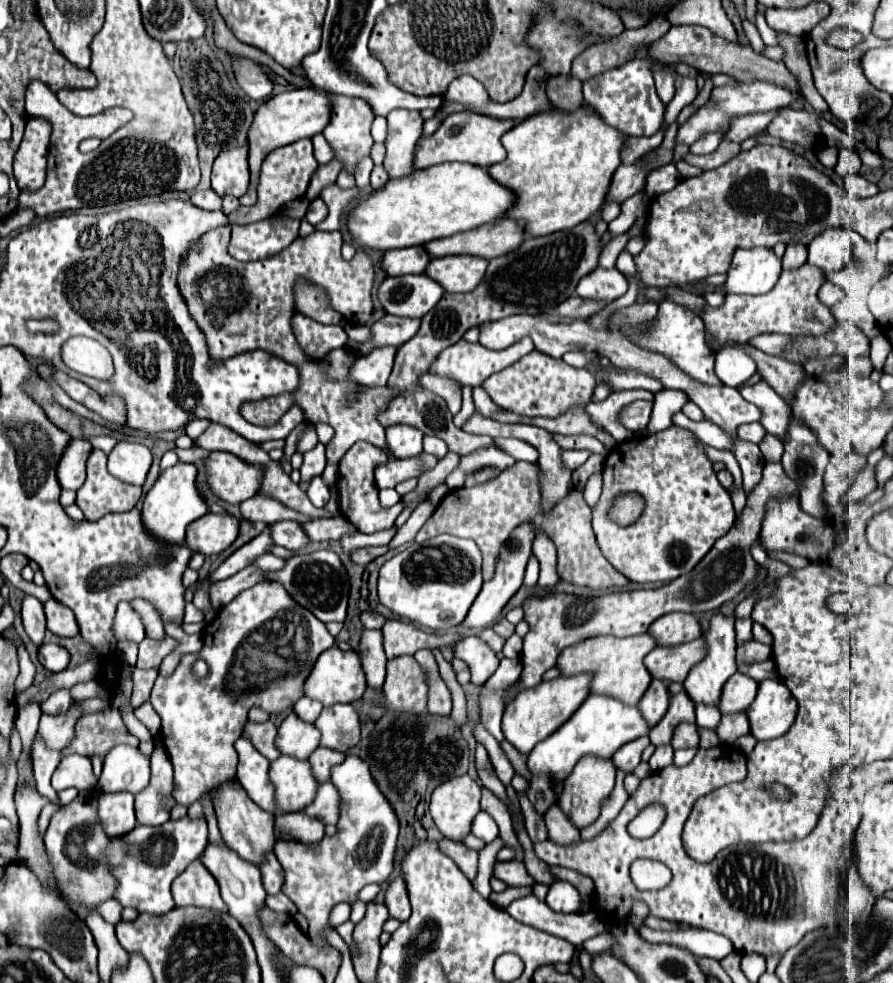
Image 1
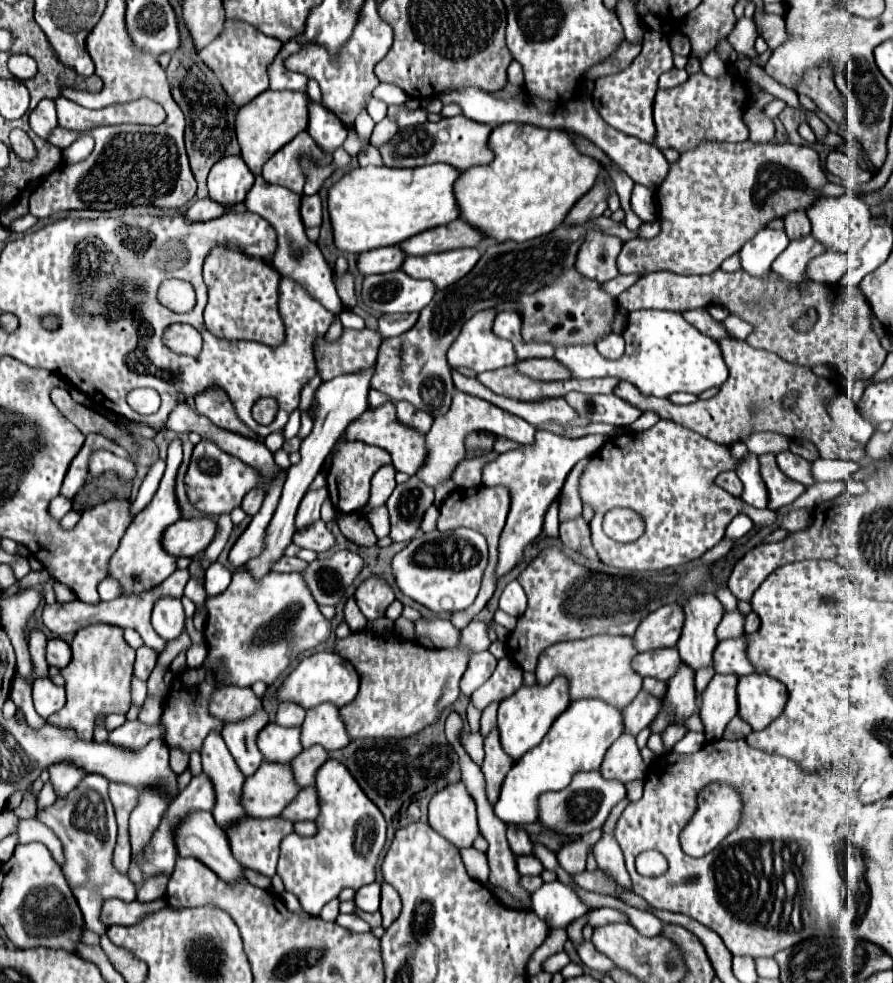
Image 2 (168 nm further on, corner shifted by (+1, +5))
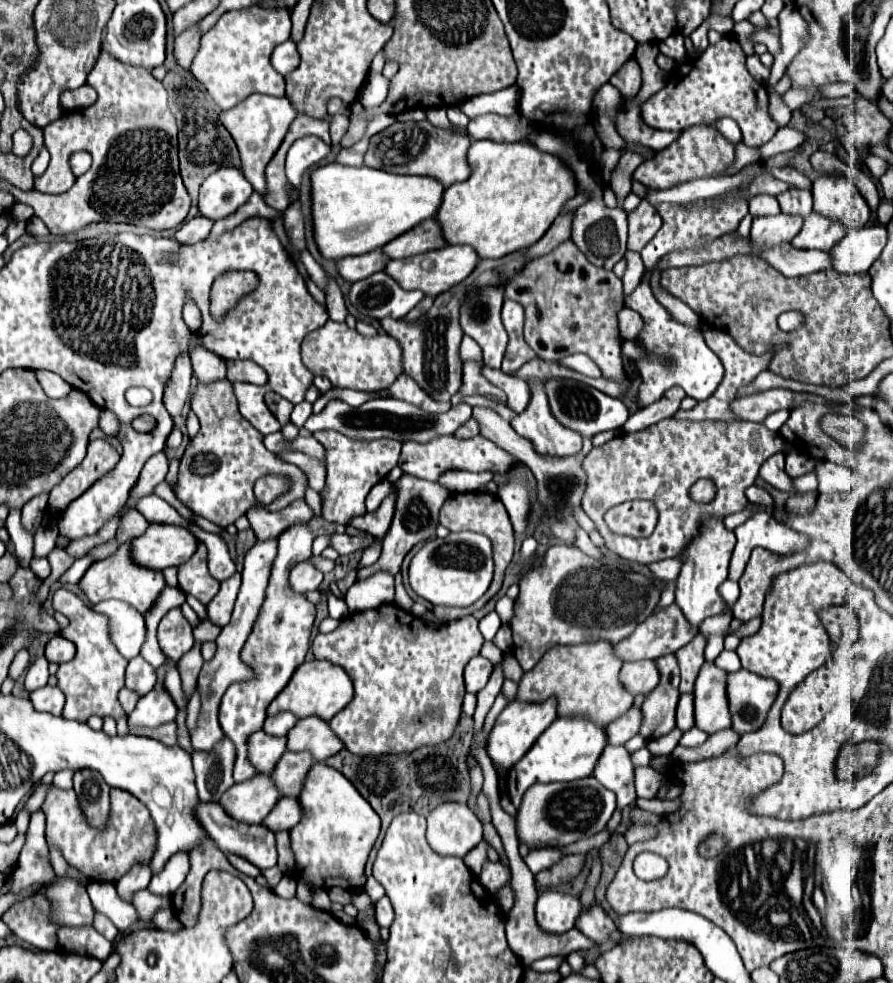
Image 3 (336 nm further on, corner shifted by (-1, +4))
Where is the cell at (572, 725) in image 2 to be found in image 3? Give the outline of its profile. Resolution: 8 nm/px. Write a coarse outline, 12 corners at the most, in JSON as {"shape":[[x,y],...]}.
{"shape":[[557,718],[507,772],[515,806],[537,782],[591,776],[605,728]]}

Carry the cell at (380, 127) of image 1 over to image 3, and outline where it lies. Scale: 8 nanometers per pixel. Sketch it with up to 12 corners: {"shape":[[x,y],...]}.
{"shape":[[369,72],[359,102],[367,108],[387,98],[389,80]]}

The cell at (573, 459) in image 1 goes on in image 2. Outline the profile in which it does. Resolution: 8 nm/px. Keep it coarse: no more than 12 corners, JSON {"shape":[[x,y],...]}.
{"shape":[[537,431],[483,467],[511,491],[495,579],[523,561],[565,477],[603,435]]}

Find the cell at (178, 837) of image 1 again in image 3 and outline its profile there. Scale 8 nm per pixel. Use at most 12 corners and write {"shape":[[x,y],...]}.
{"shape":[[223,736],[213,750],[193,752],[203,802],[231,788],[235,750]]}

